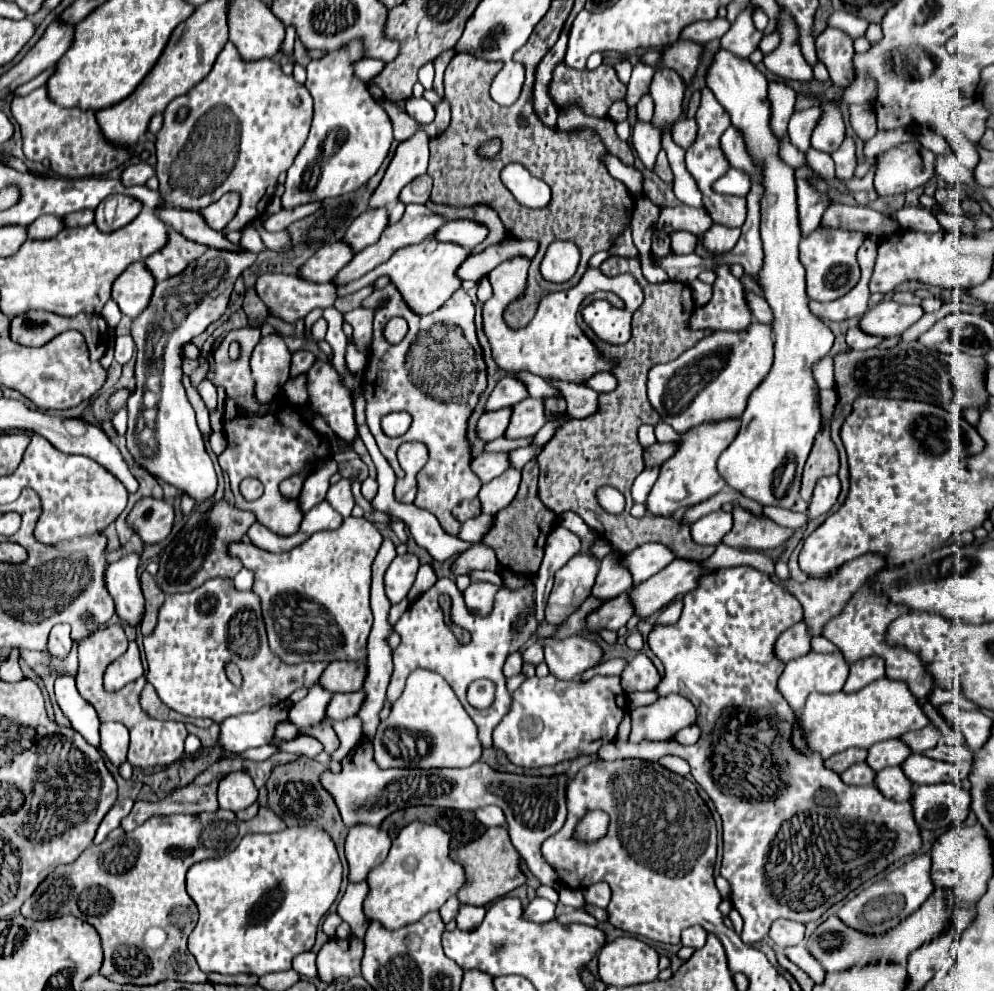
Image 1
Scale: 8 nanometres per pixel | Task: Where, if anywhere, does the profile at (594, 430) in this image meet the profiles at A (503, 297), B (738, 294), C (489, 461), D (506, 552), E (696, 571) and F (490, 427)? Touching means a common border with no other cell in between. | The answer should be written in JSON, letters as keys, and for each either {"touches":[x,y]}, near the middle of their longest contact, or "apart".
{"A":{"touches":[605,358]},"B":{"touches":[699,328]},"C":"apart","D":{"touches":[537,492]},"E":{"touches":[688,560]},"F":"apart"}

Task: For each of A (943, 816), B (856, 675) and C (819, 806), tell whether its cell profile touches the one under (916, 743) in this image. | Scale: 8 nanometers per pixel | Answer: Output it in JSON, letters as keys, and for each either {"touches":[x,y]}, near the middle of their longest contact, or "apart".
{"A":"apart","B":"apart","C":"apart"}

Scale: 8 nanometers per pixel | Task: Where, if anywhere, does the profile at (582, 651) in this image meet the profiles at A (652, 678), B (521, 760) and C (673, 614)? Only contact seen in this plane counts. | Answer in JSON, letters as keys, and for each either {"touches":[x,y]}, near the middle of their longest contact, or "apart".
{"A":"apart","B":{"touches":[563,679]},"C":"apart"}

